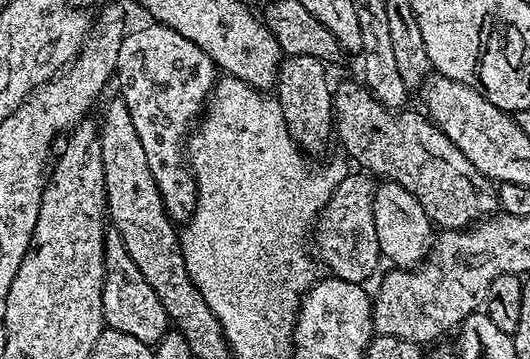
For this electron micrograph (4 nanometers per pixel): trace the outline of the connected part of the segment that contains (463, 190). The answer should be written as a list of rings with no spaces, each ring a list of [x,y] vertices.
[[[353,80],[333,88],[333,126],[335,140],[345,147],[358,169],[382,181],[398,183],[418,199],[429,221],[441,230],[468,228],[478,223],[477,212],[489,214],[498,207],[494,182],[475,170],[432,120],[420,111],[401,110],[394,115]]]

